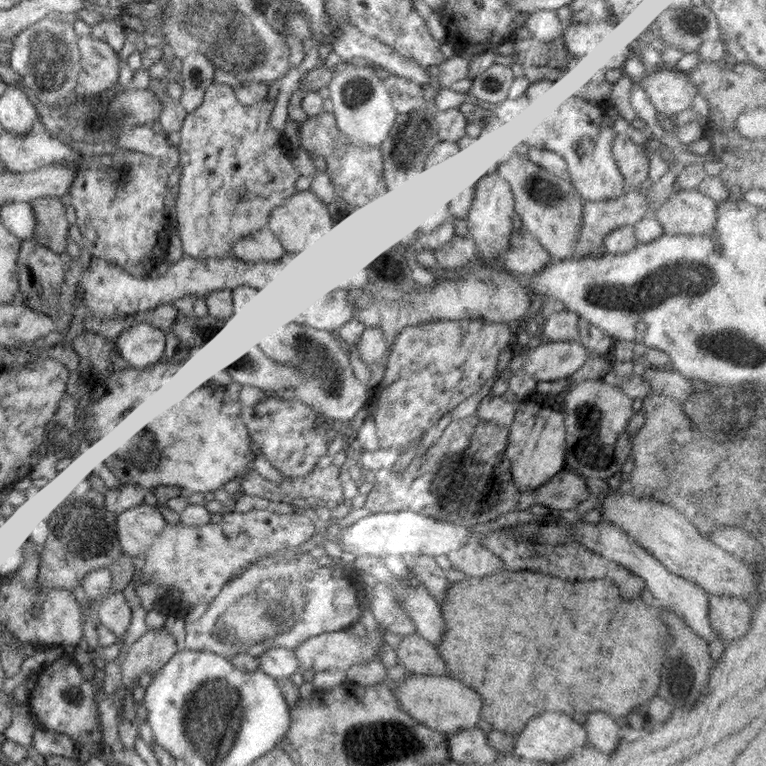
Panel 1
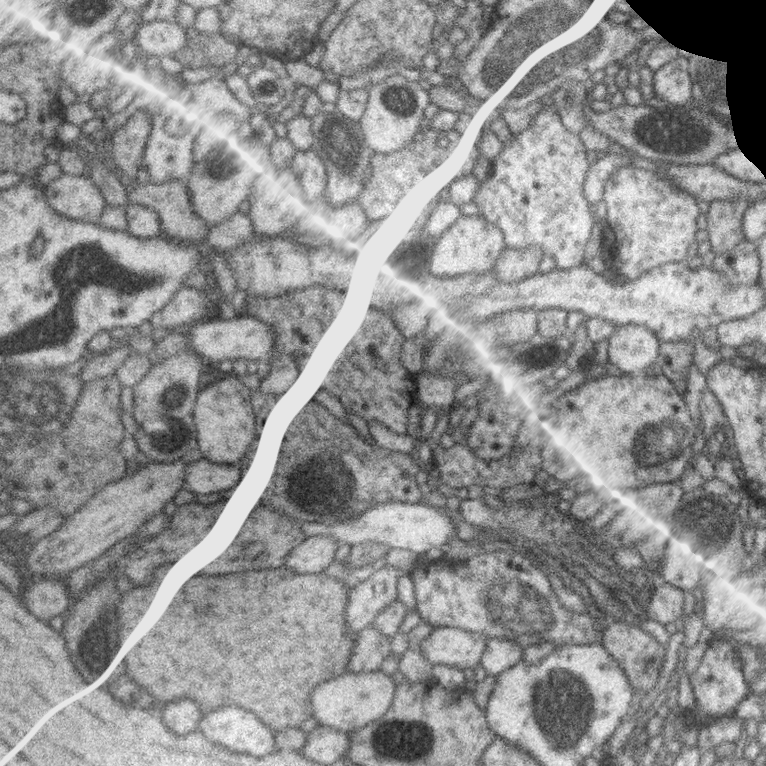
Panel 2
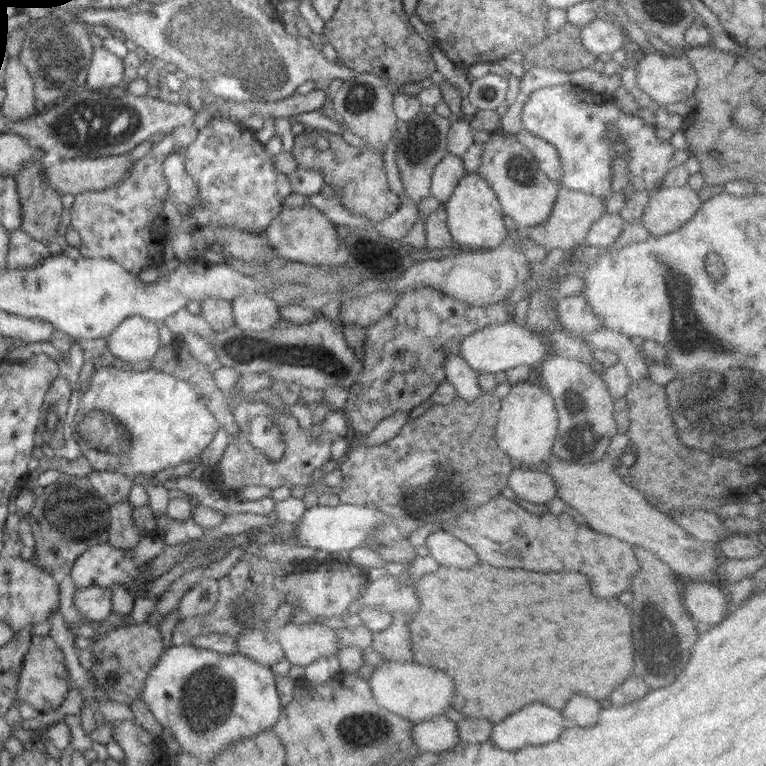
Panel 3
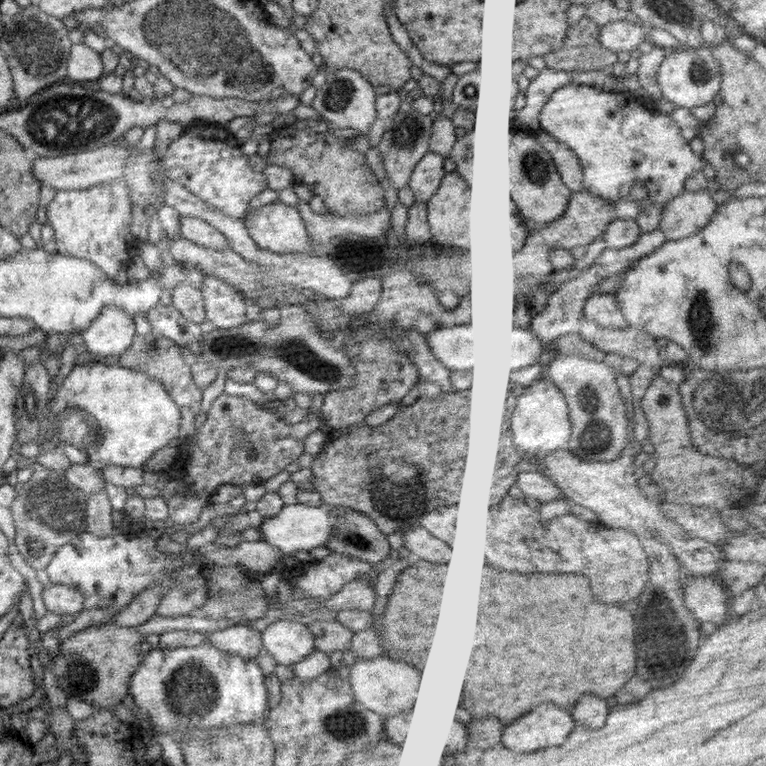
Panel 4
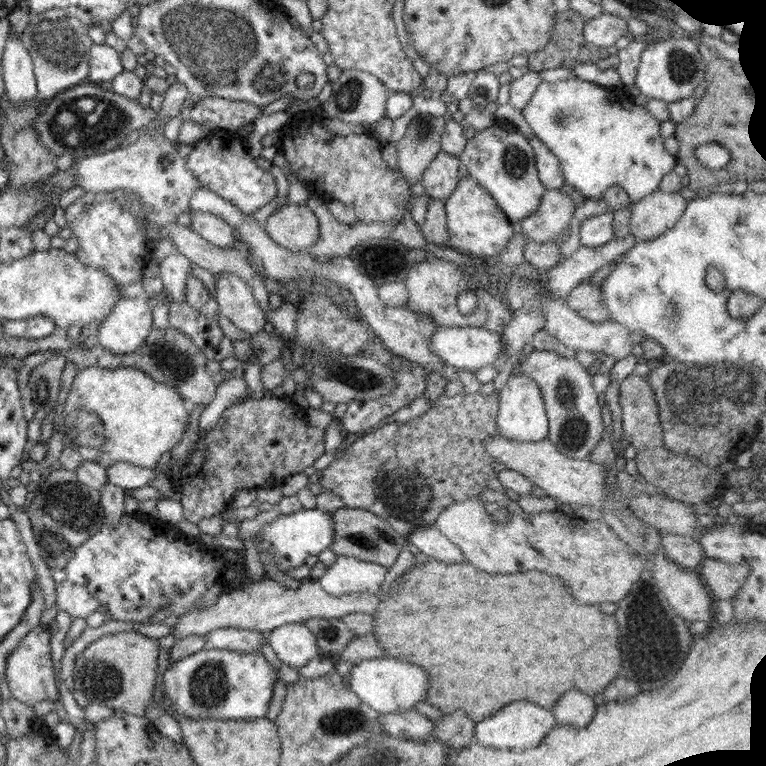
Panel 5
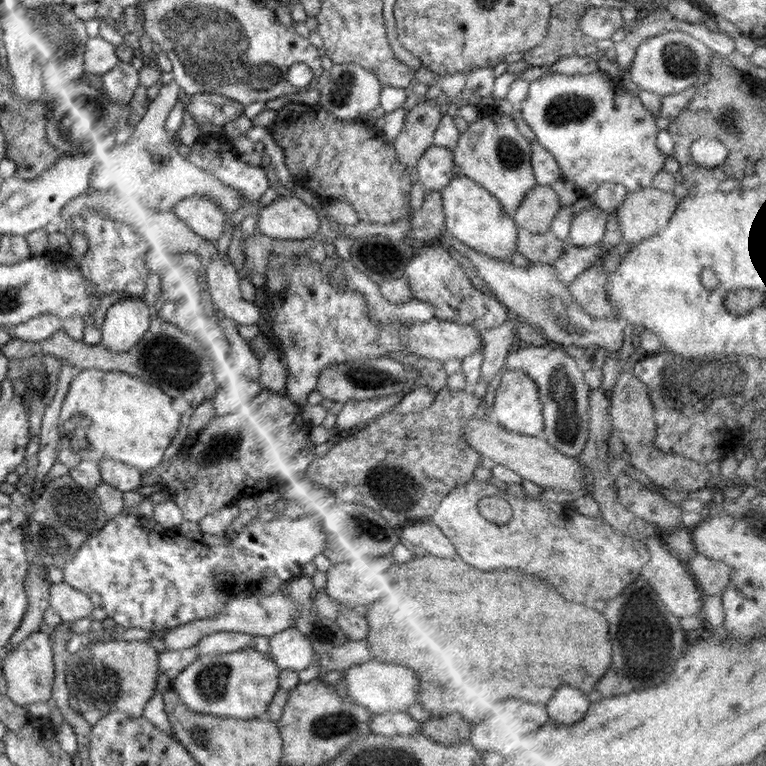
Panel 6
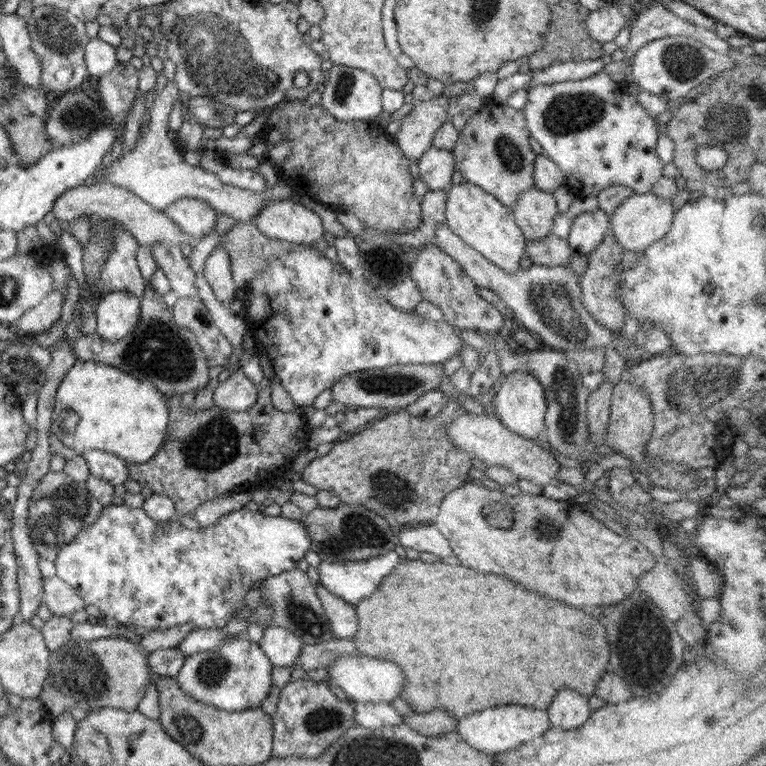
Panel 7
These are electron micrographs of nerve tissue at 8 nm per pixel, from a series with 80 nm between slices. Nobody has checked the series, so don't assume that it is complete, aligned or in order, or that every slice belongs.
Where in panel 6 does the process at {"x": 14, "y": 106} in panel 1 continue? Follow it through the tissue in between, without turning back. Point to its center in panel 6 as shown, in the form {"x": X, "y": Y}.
{"x": 25, "y": 72}

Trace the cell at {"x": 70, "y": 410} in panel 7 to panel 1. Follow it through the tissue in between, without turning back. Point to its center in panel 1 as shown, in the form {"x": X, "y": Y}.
{"x": 177, "y": 432}

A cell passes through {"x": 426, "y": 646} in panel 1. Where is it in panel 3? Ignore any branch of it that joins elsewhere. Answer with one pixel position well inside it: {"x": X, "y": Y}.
{"x": 394, "y": 643}

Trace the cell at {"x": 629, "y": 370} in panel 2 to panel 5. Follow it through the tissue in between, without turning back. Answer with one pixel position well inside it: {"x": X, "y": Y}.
{"x": 124, "y": 332}

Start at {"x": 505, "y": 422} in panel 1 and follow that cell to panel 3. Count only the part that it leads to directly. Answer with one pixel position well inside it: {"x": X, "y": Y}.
{"x": 466, "y": 380}

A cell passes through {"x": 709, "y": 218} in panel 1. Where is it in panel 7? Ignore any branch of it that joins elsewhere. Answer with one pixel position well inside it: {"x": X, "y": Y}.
{"x": 639, "y": 222}

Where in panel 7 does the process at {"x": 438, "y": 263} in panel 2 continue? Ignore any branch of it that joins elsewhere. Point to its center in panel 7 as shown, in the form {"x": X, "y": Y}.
{"x": 289, "y": 220}

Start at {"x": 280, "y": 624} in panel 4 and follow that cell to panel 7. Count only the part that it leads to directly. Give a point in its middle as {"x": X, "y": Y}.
{"x": 282, "y": 647}

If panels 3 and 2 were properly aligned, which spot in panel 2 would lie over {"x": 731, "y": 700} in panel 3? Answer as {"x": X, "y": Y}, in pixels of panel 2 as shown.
{"x": 28, "y": 695}

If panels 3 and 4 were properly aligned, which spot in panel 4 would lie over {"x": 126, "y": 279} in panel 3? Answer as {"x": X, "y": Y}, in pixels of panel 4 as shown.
{"x": 106, "y": 276}

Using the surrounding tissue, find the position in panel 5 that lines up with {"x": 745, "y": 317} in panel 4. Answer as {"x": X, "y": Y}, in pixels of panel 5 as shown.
{"x": 721, "y": 314}

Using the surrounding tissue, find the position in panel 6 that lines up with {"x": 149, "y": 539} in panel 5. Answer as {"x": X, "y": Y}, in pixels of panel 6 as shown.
{"x": 152, "y": 543}

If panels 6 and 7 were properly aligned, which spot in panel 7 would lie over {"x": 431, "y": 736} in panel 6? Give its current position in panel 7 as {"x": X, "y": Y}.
{"x": 428, "y": 732}

